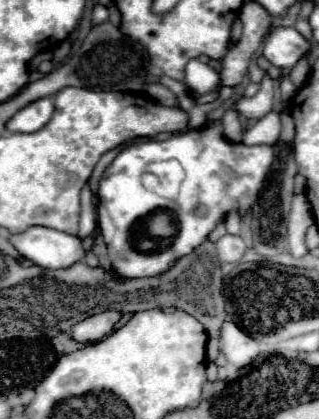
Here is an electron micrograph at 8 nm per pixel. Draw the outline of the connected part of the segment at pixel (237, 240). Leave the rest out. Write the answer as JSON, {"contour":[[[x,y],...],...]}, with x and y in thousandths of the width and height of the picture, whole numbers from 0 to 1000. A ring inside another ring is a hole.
{"contour":[[[737,561],[693,566],[674,580],[674,589],[680,589],[680,609],[687,609],[693,628],[743,628],[743,623],[755,623],[755,613],[774,599],[768,575],[755,566],[737,566]]]}

